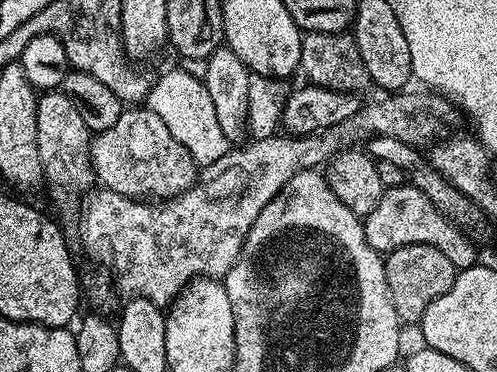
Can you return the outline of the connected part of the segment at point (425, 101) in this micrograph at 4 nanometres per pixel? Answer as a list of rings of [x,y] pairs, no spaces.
[[[393,92],[393,93],[390,93],[388,96],[382,97],[382,98],[385,98],[382,100],[382,102],[373,102],[370,104],[370,106],[369,106],[369,103],[362,105],[361,110],[359,112],[355,112],[355,116],[351,116],[351,120],[343,120],[343,124],[339,124],[338,126],[332,126],[329,130],[322,130],[320,134],[307,134],[304,136],[284,136],[285,138],[281,138],[282,136],[274,136],[271,138],[259,138],[256,140],[246,141],[244,144],[241,144],[241,145],[246,144],[246,146],[241,146],[238,148],[238,150],[237,150],[237,147],[231,148],[223,156],[219,156],[219,160],[215,160],[211,165],[204,167],[204,169],[202,169],[200,173],[198,173],[197,180],[196,182],[193,183],[193,187],[191,187],[191,189],[189,190],[184,190],[184,192],[182,192],[182,194],[178,194],[176,198],[167,198],[164,200],[142,200],[139,198],[125,198],[119,192],[111,192],[110,190],[107,190],[104,188],[94,189],[92,193],[90,193],[88,197],[84,199],[84,201],[86,200],[86,202],[83,203],[81,206],[81,242],[83,245],[86,246],[87,249],[90,250],[91,253],[98,254],[99,257],[106,258],[106,260],[109,261],[110,268],[108,267],[108,269],[111,271],[112,281],[115,283],[116,289],[120,291],[122,295],[128,296],[129,298],[146,298],[147,300],[153,302],[155,305],[159,306],[160,308],[168,307],[169,303],[172,302],[174,298],[176,298],[180,290],[182,290],[183,287],[185,287],[189,282],[195,281],[195,279],[197,278],[216,278],[218,280],[224,279],[226,272],[228,272],[228,270],[231,269],[231,267],[234,266],[235,263],[237,263],[237,258],[241,254],[242,248],[244,248],[245,246],[245,237],[247,237],[247,235],[249,234],[249,230],[255,224],[255,220],[259,220],[259,212],[263,212],[263,208],[267,208],[267,204],[269,203],[269,201],[271,201],[271,199],[273,199],[273,197],[280,190],[282,190],[282,188],[287,184],[287,180],[291,180],[291,176],[295,176],[296,174],[298,174],[299,172],[303,172],[304,170],[318,169],[318,167],[320,167],[322,164],[328,163],[330,158],[334,158],[335,155],[341,153],[342,150],[352,147],[354,145],[353,140],[355,138],[362,138],[362,140],[368,140],[368,139],[374,138],[374,136],[378,134],[379,136],[395,136],[395,140],[403,140],[404,142],[416,143],[418,141],[417,134],[431,133],[433,130],[433,125],[435,125],[436,122],[441,122],[444,120],[444,118],[446,118],[446,120],[449,122],[453,122],[456,120],[456,118],[459,118],[458,111],[455,109],[453,103],[450,102],[449,99],[441,97],[440,94],[436,92],[421,92],[425,94],[409,94],[409,93],[410,92]]]

